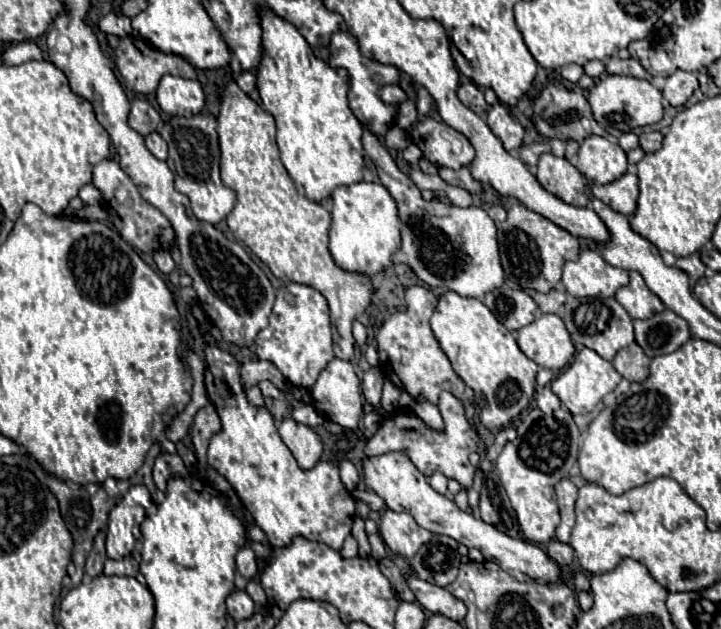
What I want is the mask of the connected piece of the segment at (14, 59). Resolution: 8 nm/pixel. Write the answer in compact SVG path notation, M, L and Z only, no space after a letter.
M23 41L23 43L11 45L3 53L3 59L5 59L7 65L19 65L19 63L25 63L25 61L31 61L31 59L43 61L43 53L41 53L41 49L35 41Z

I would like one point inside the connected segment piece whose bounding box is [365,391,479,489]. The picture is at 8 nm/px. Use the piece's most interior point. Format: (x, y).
(447, 452)

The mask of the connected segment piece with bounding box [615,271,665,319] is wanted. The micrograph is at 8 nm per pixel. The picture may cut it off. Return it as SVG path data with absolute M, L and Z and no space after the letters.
M637 271L629 273L629 285L615 293L615 299L627 309L631 319L649 319L651 315L665 309L661 299L651 293Z

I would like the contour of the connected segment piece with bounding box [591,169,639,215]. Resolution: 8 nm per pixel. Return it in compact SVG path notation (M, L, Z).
M629 169L623 177L605 183L605 185L593 185L593 195L601 199L605 205L609 205L613 211L619 211L623 215L633 215L637 207L639 197L639 181L635 169Z

